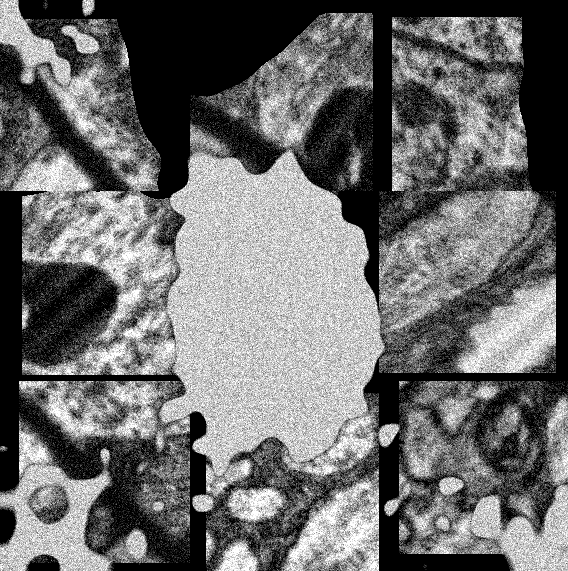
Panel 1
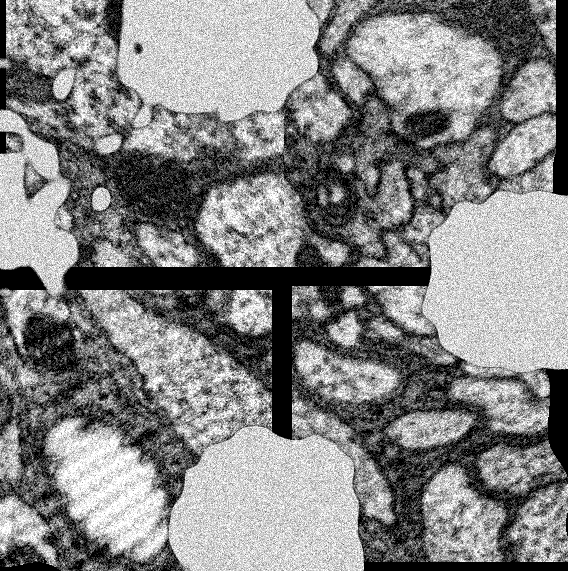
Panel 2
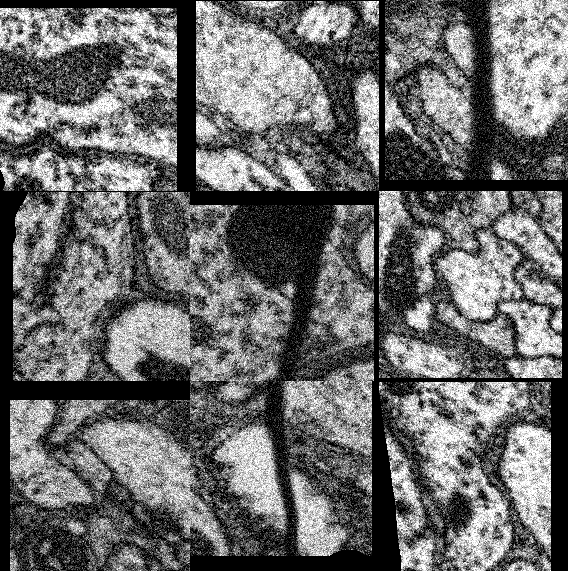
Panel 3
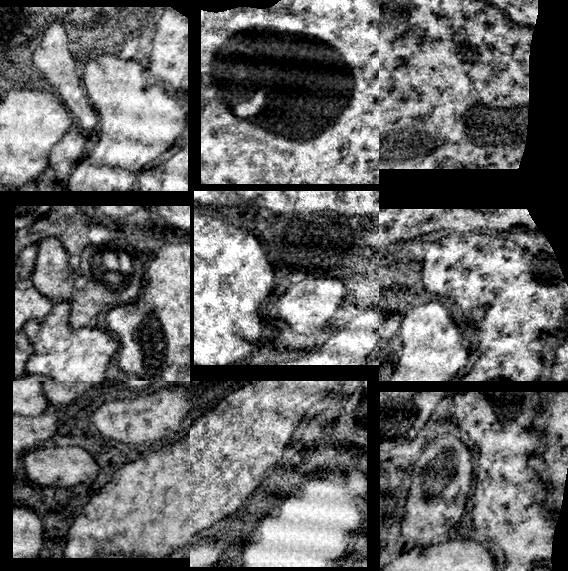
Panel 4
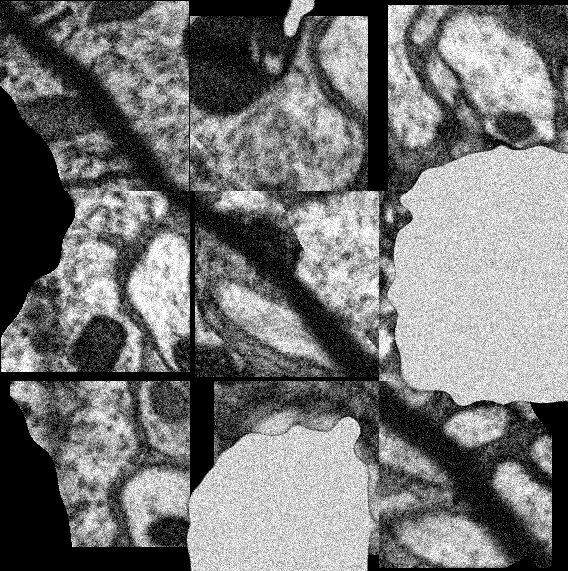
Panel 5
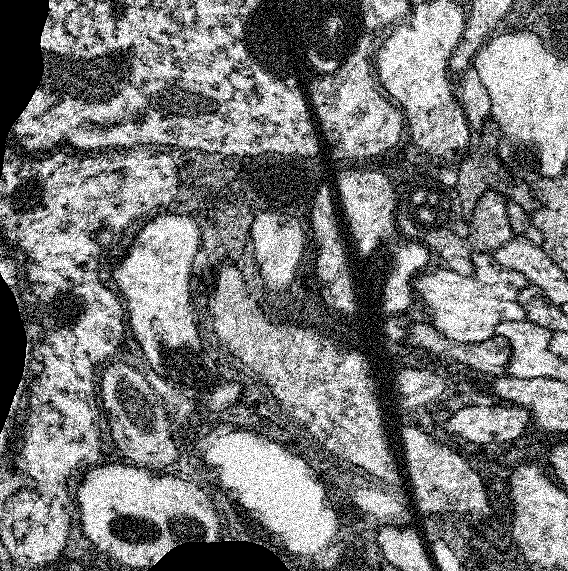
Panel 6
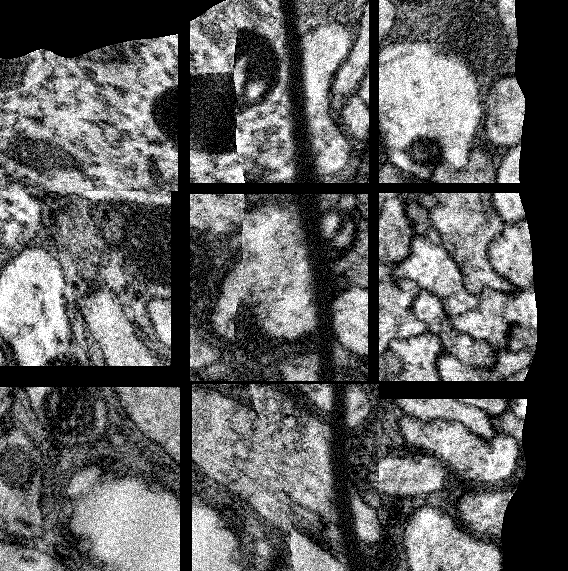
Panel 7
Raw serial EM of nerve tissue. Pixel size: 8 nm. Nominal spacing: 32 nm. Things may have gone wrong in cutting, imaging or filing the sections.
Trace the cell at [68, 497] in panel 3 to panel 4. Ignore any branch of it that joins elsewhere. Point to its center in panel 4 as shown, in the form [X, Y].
[139, 121]

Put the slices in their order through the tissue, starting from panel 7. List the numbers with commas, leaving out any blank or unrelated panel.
7, 1, 5, 2, 4, 6, 3

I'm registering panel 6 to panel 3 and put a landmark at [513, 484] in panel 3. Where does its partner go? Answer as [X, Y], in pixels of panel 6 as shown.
[134, 291]

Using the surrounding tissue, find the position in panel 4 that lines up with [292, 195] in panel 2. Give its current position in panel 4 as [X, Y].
[158, 262]

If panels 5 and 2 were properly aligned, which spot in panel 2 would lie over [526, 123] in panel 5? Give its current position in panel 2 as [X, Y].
[442, 119]

